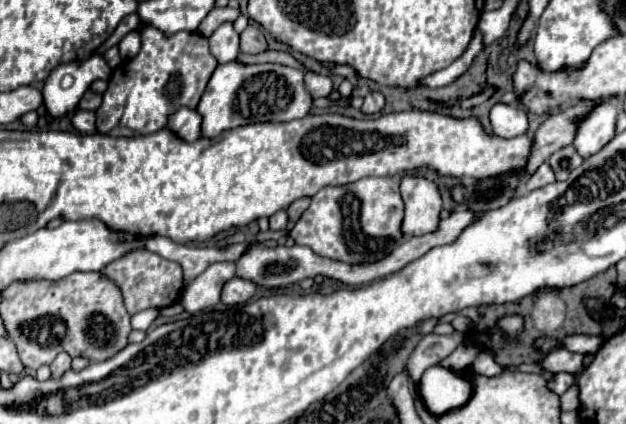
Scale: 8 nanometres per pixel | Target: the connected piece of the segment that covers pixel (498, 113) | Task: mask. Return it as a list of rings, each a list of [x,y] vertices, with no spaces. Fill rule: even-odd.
[[[499,102],[491,108],[491,126],[493,126],[493,134],[499,138],[515,138],[527,134],[529,128],[527,112],[517,106]]]

